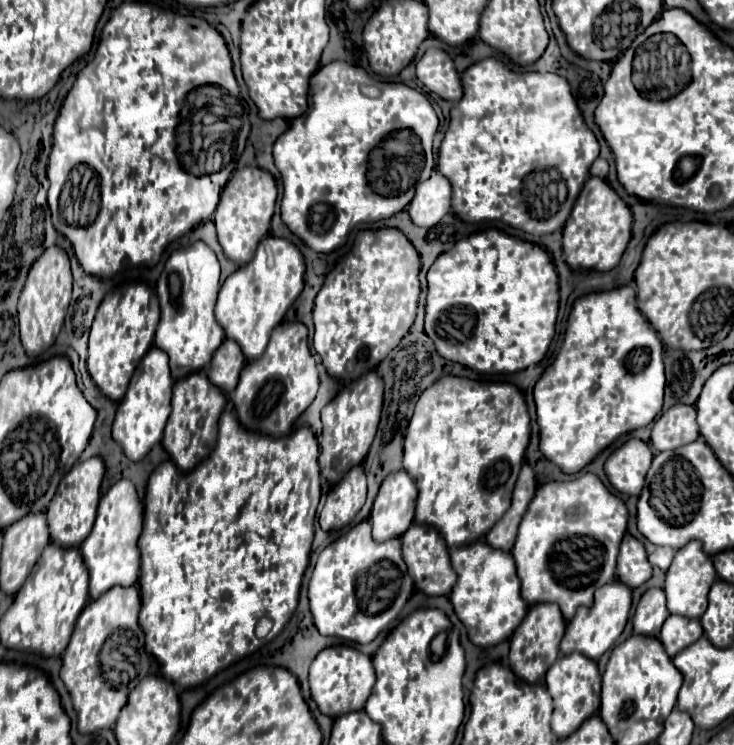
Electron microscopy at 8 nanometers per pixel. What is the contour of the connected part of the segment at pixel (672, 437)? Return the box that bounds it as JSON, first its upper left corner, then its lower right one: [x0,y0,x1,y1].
[650,404,698,452]

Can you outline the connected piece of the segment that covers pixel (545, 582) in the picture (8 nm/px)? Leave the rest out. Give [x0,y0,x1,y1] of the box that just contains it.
[512,472,628,620]

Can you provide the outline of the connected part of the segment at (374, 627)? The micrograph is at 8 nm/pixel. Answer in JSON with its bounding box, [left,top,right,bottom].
[308,520,414,644]

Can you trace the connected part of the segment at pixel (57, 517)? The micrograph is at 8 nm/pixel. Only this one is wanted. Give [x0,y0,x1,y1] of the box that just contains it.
[46,456,104,548]

